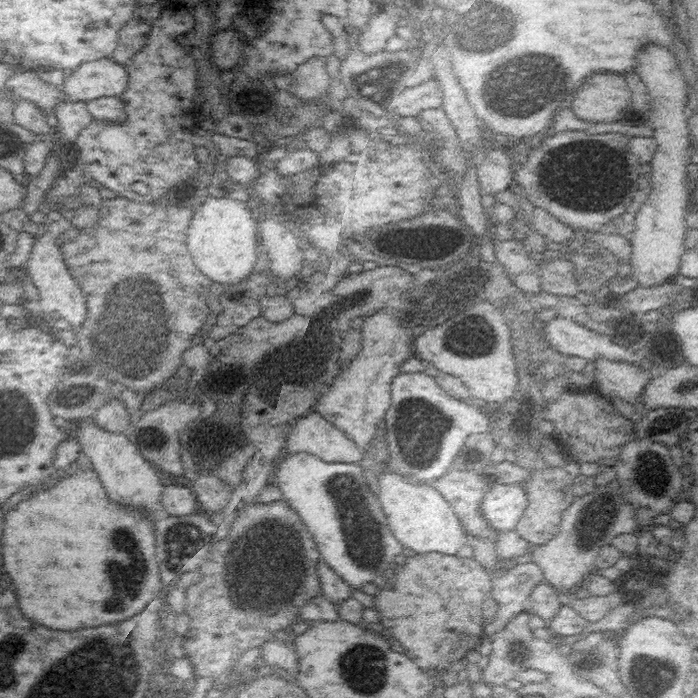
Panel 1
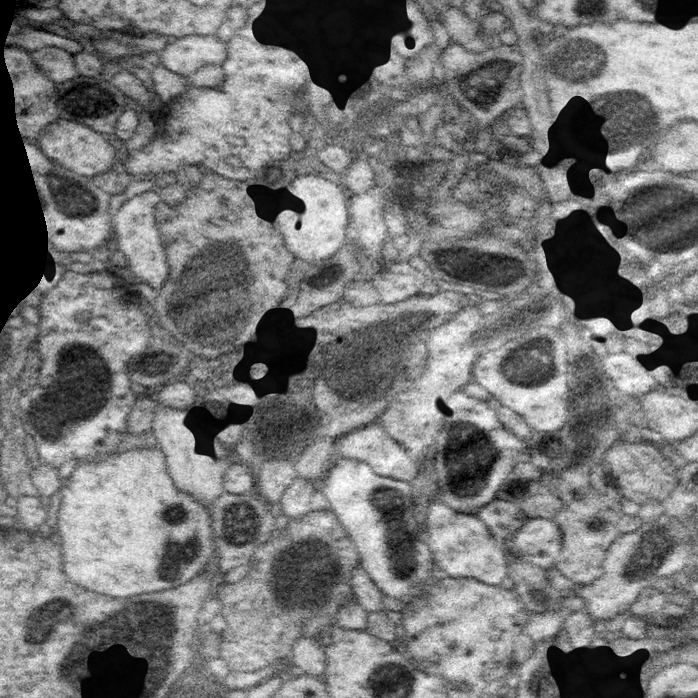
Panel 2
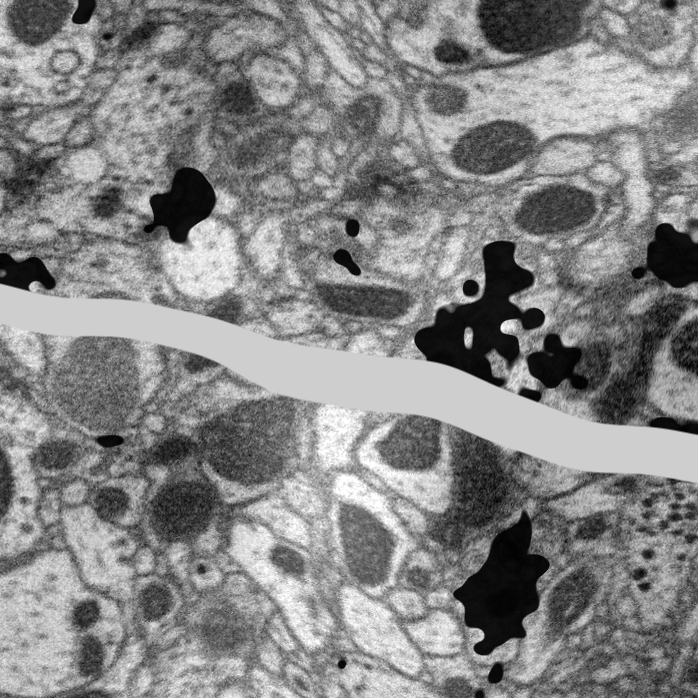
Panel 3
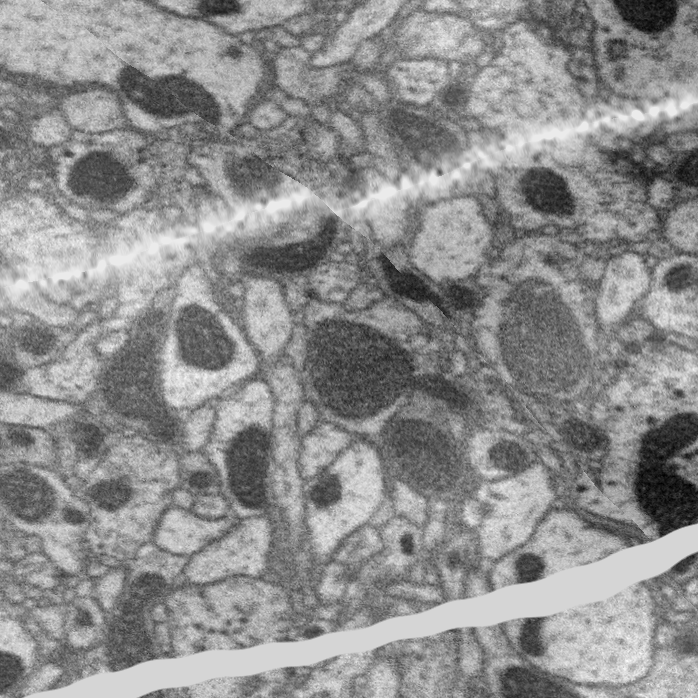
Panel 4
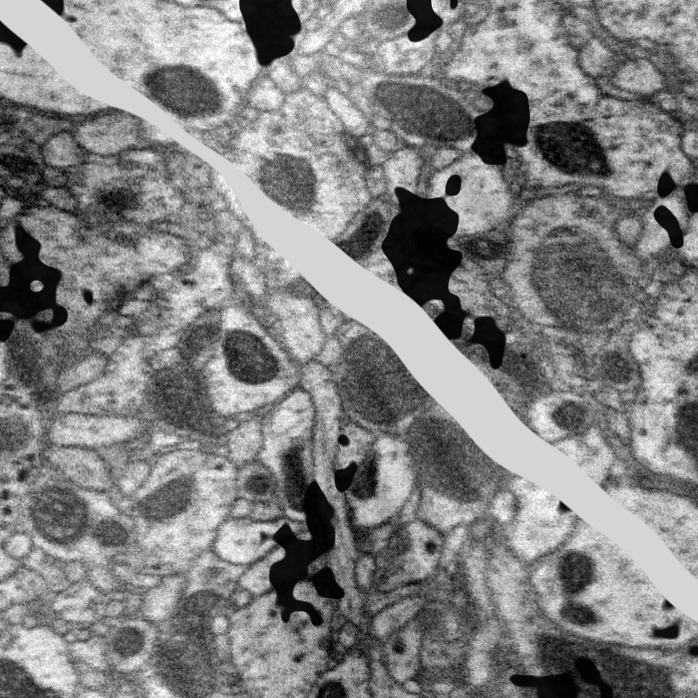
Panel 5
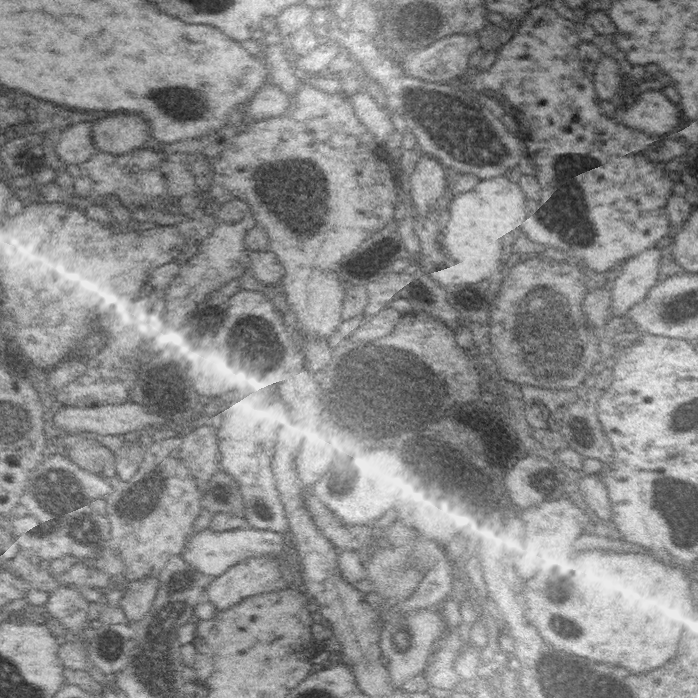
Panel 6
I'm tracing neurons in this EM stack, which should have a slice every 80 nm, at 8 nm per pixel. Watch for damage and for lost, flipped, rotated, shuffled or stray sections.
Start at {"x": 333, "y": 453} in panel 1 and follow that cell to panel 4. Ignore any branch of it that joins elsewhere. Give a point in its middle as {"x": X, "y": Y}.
{"x": 319, "y": 447}

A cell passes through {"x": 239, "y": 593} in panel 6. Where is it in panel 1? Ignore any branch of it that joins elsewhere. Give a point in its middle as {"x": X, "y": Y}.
{"x": 421, "y": 520}

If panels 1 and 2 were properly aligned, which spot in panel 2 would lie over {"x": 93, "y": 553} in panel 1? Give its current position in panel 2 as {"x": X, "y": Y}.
{"x": 150, "y": 522}

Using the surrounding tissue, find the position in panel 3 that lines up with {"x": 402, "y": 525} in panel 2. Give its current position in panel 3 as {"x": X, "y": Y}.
{"x": 313, "y": 591}

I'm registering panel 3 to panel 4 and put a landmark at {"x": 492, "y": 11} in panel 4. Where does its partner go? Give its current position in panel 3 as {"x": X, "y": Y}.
{"x": 200, "y": 7}

